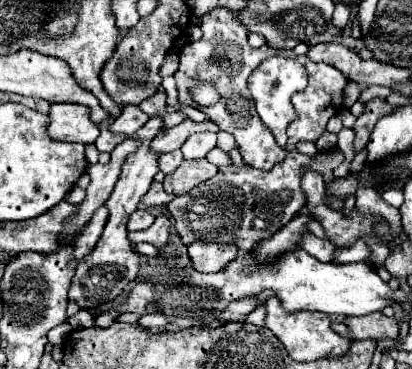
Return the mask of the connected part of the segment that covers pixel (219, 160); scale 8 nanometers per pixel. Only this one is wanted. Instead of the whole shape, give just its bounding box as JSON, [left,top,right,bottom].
[207,148,233,166]

